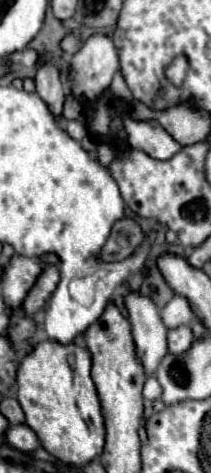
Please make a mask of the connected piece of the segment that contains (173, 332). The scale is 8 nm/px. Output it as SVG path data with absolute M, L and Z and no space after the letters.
M181 325L167 331L169 353L185 353L191 347L191 341L193 341L193 331L189 325Z

